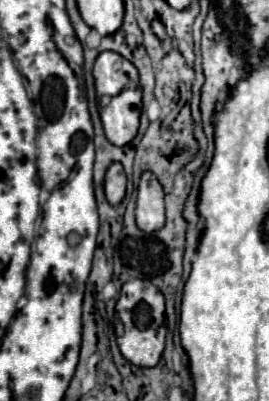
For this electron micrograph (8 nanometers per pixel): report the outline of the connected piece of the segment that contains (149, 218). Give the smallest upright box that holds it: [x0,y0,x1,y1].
[136,171,164,231]

